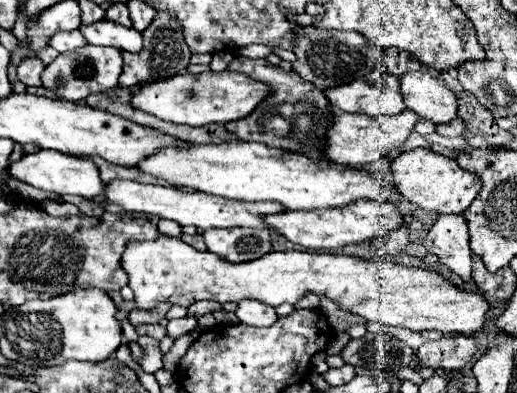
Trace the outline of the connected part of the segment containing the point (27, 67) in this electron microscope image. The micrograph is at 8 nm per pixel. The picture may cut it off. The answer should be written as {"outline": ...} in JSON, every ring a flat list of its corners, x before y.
{"outline":[[25,58,17,66,17,76,25,86,41,86,43,70,45,70,45,64,39,58]]}

